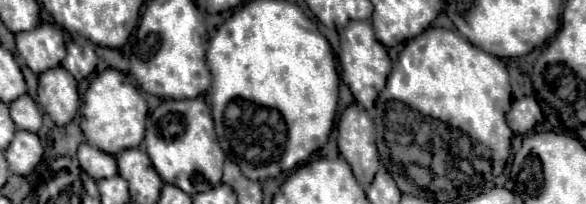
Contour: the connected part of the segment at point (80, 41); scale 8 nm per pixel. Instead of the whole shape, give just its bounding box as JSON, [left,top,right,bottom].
[62,38,98,80]

